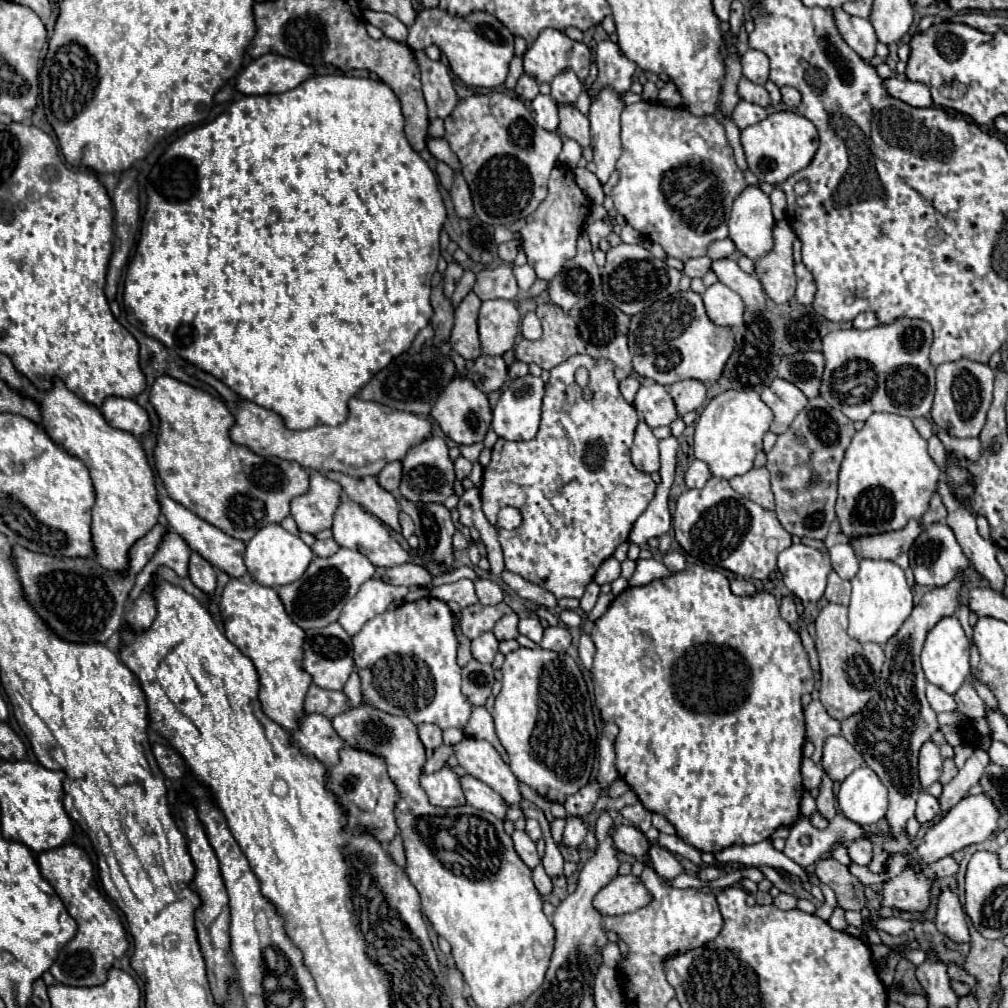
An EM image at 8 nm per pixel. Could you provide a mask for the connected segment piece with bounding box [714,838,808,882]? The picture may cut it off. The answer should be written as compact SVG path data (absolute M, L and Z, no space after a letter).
M762 840L750 846L730 846L720 850L718 854L714 854L718 862L722 864L742 864L742 866L770 866L770 868L784 868L790 874L800 876L802 882L807 882L808 877L804 874L804 870L790 860L788 856L784 856L784 852L776 850L772 846L772 840Z

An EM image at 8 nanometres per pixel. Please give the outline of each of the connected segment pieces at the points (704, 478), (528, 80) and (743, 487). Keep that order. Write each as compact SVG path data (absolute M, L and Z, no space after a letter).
M694 460L684 476L688 488L702 488L708 482L708 478L710 478L710 470L702 460Z
M522 74L514 90L516 90L524 100L534 100L534 98L538 96L538 82L536 82L532 76Z
M766 466L752 468L742 476L734 476L730 480L730 486L744 498L750 498L752 502L760 504L762 508L768 510L774 508L774 494L770 490L770 472L766 470Z

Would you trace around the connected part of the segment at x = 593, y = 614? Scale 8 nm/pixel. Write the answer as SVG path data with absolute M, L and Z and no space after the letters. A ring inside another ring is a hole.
M601 593L598 597L598 600L594 608L587 614L587 618L591 621L595 621L598 618L600 618L600 616L604 614L608 606L612 603L614 598L615 596L612 593L609 594Z

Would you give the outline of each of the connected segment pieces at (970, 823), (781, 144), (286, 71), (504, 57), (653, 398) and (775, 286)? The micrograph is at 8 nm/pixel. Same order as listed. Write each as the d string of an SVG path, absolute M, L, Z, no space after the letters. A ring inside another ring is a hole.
M984 794L978 796L968 796L962 802L958 802L936 826L932 826L926 836L922 838L920 846L916 848L916 858L922 864L936 862L956 850L962 850L964 846L970 846L974 842L984 842L994 830L998 828L998 812L992 800L988 800Z
M782 110L742 130L742 146L744 146L748 168L756 174L760 182L782 184L788 176L810 164L812 156L818 150L818 132L808 118L792 110Z
M264 54L252 60L244 68L244 72L240 72L236 80L236 88L248 96L268 94L268 92L280 94L300 86L312 74L314 70L304 62L276 54Z
M424 8L418 12L414 26L410 28L408 46L412 50L424 50L436 44L448 58L452 72L468 86L496 88L504 84L508 76L508 64L514 56L512 32L488 12L470 12L468 16L456 16L442 8Z
M644 382L634 398L634 408L640 418L650 426L668 426L678 414L668 390L656 382Z
M786 220L774 226L774 246L770 252L760 256L754 266L754 276L760 280L768 298L776 304L784 304L794 298L796 274L792 260L792 242L796 240L794 230Z

